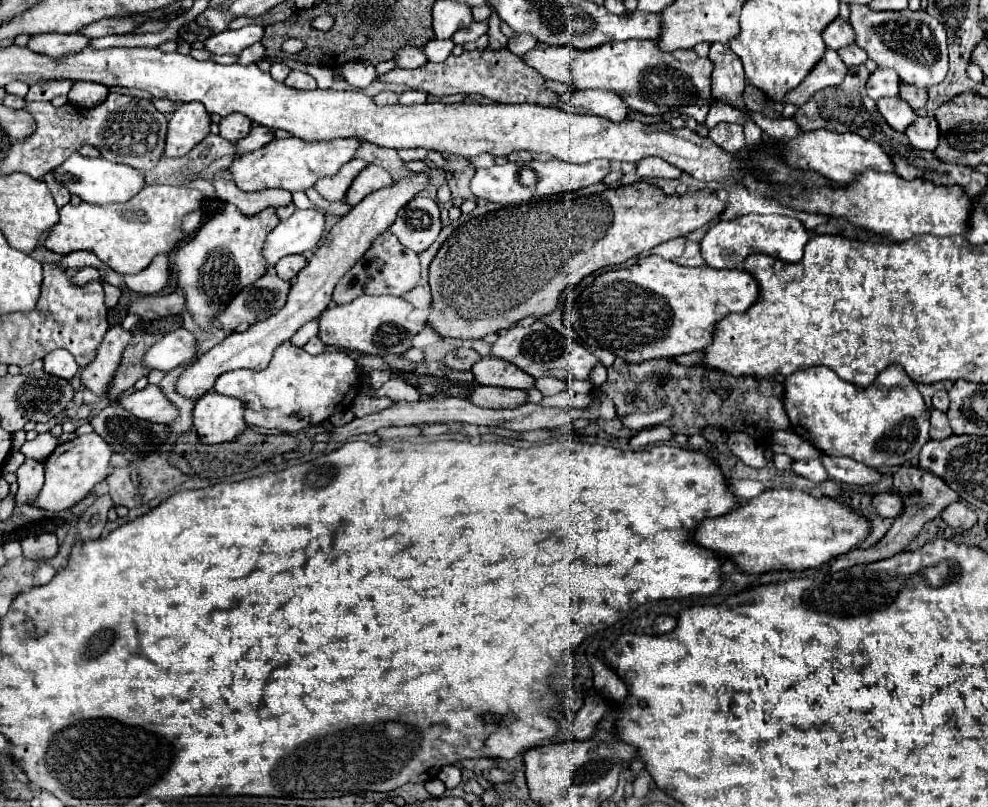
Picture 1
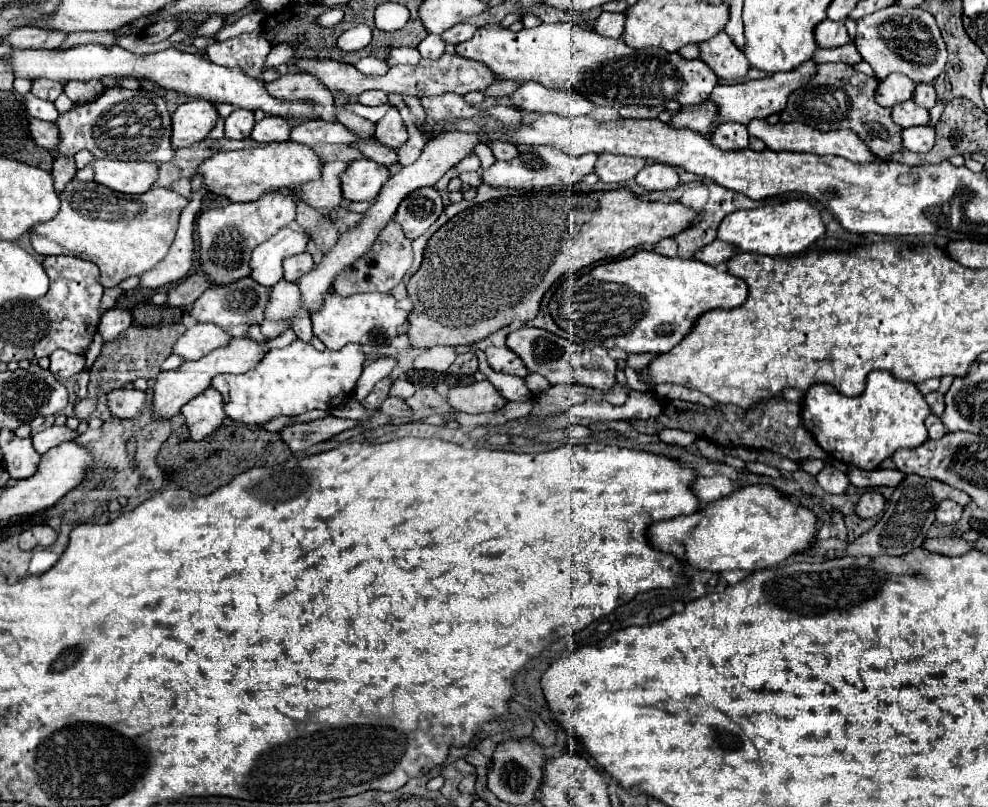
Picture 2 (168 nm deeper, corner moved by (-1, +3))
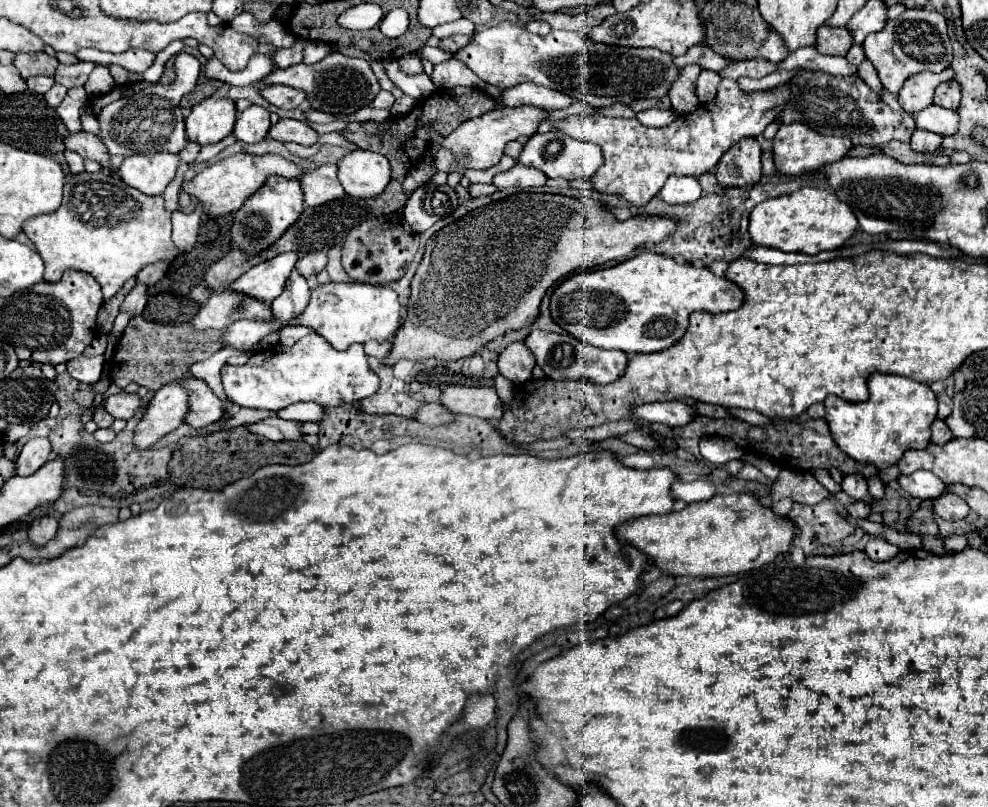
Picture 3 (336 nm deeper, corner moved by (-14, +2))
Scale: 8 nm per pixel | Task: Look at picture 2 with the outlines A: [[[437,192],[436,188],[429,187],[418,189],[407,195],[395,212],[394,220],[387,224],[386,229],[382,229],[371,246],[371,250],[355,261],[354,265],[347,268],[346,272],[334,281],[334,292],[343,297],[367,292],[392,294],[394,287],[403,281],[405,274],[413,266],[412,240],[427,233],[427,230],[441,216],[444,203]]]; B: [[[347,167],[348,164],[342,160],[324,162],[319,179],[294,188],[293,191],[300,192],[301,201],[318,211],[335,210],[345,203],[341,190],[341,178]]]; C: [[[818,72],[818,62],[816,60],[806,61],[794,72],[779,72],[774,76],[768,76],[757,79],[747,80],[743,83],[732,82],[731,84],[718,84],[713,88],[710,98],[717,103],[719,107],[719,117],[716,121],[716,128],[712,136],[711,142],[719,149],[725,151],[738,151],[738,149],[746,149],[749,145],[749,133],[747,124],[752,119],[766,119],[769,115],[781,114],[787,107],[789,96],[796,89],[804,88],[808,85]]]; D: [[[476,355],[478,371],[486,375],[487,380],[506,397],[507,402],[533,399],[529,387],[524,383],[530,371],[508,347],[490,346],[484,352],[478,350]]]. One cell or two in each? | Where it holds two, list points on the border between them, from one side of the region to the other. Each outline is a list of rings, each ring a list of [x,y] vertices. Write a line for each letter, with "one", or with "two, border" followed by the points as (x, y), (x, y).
A: two, border (393, 220), (402, 230), (411, 240)
B: one
C: two, border (746, 125), (735, 121), (723, 121), (716, 126)
D: two, border (484, 352), (486, 362), (494, 370), (515, 374), (523, 378)

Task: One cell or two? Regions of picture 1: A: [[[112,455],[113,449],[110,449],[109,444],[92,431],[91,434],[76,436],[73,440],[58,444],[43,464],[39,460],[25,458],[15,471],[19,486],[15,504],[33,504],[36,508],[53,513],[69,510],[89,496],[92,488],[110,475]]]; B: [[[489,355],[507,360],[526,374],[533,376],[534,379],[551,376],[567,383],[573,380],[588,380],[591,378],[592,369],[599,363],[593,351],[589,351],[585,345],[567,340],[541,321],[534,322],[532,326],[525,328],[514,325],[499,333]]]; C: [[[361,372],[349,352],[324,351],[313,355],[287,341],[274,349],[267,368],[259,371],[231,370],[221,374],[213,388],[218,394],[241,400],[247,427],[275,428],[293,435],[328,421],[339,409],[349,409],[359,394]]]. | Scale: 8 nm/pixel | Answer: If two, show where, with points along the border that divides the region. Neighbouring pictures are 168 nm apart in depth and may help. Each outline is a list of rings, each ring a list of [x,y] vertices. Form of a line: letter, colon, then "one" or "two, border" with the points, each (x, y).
A: two, border (43, 464), (43, 484), (32, 503)
B: one
C: one

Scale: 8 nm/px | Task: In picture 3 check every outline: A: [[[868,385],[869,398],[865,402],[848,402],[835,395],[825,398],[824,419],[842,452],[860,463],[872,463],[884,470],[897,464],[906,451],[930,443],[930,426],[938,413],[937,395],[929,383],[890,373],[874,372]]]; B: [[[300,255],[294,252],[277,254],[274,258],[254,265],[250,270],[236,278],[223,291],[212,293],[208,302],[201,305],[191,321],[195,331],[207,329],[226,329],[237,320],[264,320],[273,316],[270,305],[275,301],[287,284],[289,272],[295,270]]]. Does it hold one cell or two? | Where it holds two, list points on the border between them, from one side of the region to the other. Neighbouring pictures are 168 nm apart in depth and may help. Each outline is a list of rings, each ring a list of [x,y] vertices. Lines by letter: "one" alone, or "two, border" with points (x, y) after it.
A: one
B: two, border (225, 288), (245, 293), (256, 300), (263, 301), (269, 306)

